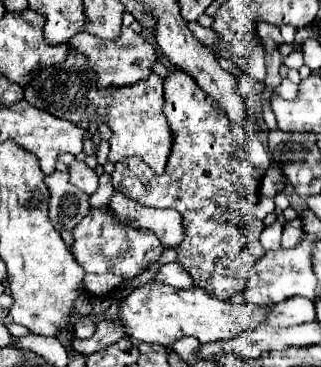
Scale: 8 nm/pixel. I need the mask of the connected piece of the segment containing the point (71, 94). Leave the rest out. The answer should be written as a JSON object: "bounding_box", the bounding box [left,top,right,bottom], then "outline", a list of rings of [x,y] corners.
{"bounding_box":[25,51,173,173],"outline":[[[67,51],[67,59],[63,65],[55,65],[51,69],[41,69],[27,85],[25,85],[25,101],[33,107],[43,109],[51,115],[69,121],[91,121],[105,123],[113,131],[109,141],[111,151],[107,159],[111,163],[119,163],[127,157],[141,157],[155,173],[163,173],[167,157],[171,153],[173,135],[163,115],[163,95],[161,95],[161,77],[151,73],[147,81],[139,81],[127,87],[91,87],[87,83],[87,61],[79,57],[79,53]]]}

